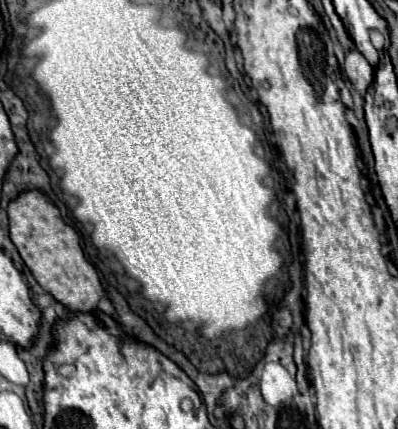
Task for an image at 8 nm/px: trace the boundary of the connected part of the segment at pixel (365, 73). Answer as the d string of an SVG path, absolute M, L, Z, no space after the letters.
M359 50L347 52L347 58L345 58L345 74L351 80L353 88L361 96L365 96L367 88L373 82L373 68L369 66L369 62L365 60L365 56Z

